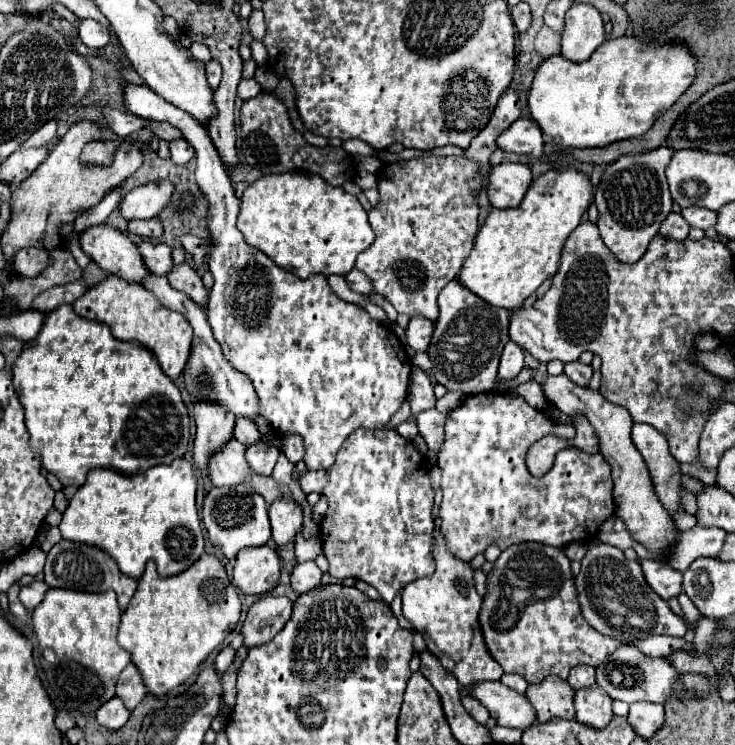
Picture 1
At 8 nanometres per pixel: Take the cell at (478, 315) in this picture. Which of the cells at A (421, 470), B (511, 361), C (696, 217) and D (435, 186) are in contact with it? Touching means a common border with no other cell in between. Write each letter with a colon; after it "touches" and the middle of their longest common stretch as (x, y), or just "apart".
A: apart
B: touches (500, 357)
C: apart
D: touches (438, 298)

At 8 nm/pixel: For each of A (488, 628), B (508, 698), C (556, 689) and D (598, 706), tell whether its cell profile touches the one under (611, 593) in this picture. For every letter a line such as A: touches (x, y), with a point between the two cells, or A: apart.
A: touches (612, 635)
B: apart
C: apart
D: apart

